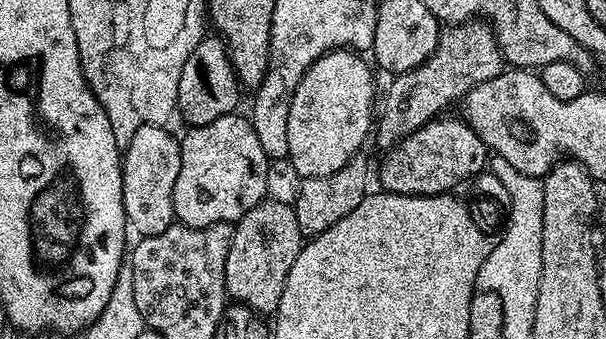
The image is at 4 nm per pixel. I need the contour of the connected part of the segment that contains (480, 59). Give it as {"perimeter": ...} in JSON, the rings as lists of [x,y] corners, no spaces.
{"perimeter":[[[469,21],[467,23],[454,23],[445,26],[440,32],[440,40],[430,53],[430,57],[422,65],[418,65],[413,71],[407,71],[401,75],[395,76],[388,87],[388,92],[383,92],[382,103],[384,99],[384,108],[379,108],[378,122],[374,127],[374,143],[380,146],[380,149],[397,147],[407,135],[412,135],[421,127],[432,122],[441,114],[440,111],[447,105],[448,99],[463,100],[464,94],[471,87],[477,87],[482,81],[490,81],[498,77],[500,72],[505,70],[504,54],[500,52],[500,46],[496,44],[496,34],[493,33],[491,26],[484,21]]]}

